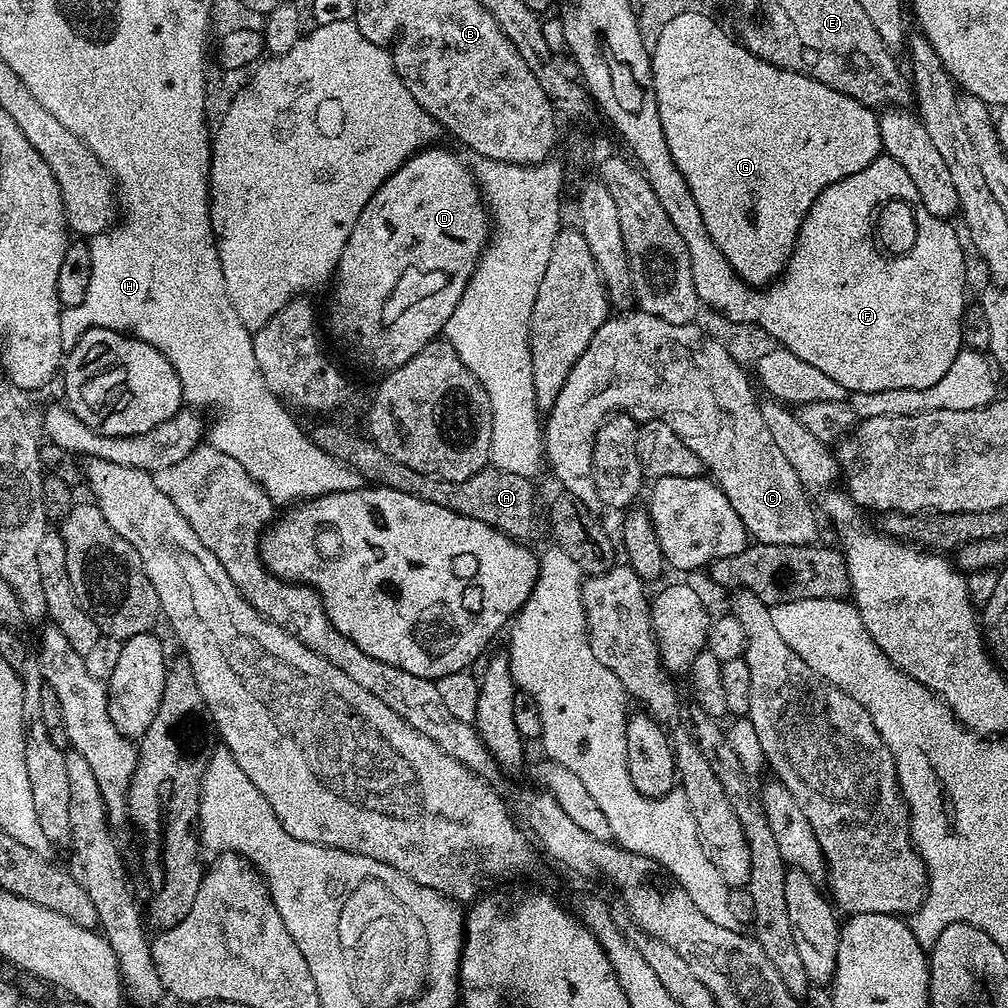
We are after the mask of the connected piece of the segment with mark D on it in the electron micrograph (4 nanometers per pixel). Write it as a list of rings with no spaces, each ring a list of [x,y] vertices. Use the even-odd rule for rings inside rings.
[[[429,146],[417,152],[399,170],[390,174],[390,178],[382,182],[382,186],[378,186],[370,202],[366,202],[362,214],[358,214],[358,222],[354,222],[354,230],[350,230],[350,238],[346,238],[346,250],[342,250],[342,258],[334,273],[336,289],[332,292],[332,332],[366,367],[373,368],[374,371],[380,372],[379,374],[398,370],[398,366],[410,362],[410,358],[414,358],[414,354],[418,354],[422,346],[426,346],[443,333],[450,314],[454,314],[454,306],[458,306],[458,298],[462,298],[474,274],[480,255],[488,247],[490,217],[484,197],[480,195],[480,185],[476,182],[473,169],[469,165],[467,168],[450,149],[436,147]]]

